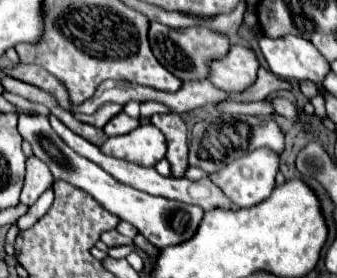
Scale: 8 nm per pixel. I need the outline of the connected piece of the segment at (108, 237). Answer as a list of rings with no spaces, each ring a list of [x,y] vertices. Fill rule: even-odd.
[[[108,230],[108,232],[102,232],[100,240],[102,240],[102,242],[104,242],[108,248],[112,248],[112,246],[122,246],[122,244],[132,244],[132,240],[130,240],[130,238],[126,238],[126,236],[118,234],[116,230]]]

